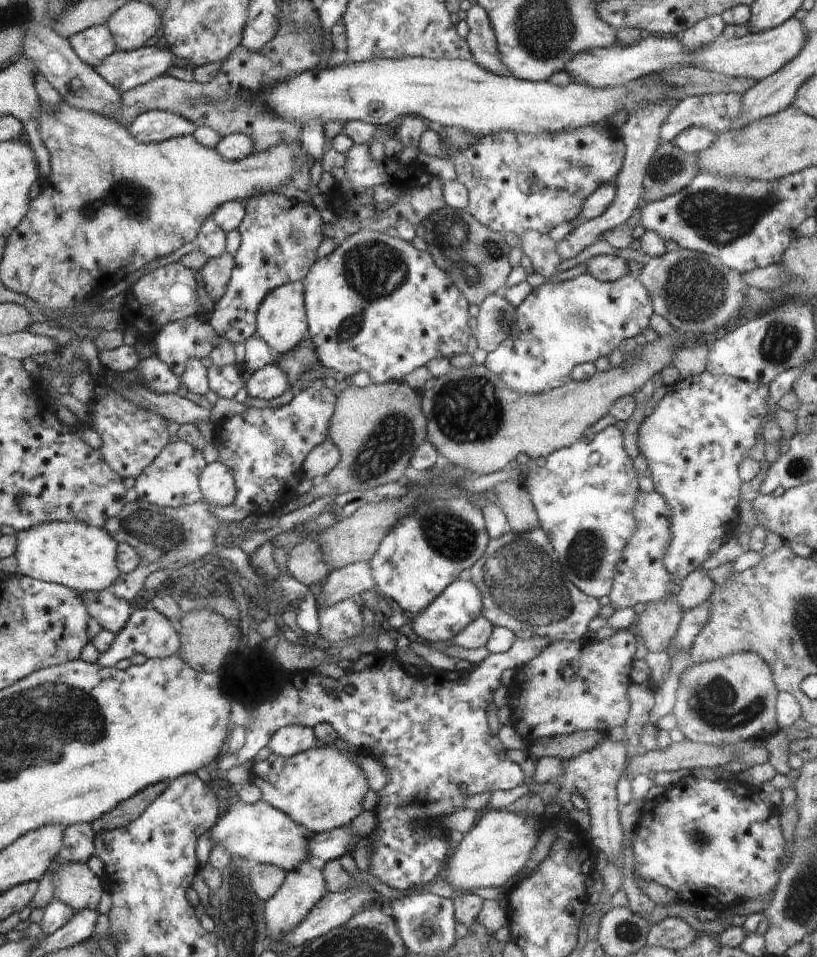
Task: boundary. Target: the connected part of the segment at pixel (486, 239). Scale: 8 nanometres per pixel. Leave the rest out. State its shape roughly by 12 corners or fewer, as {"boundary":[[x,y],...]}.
{"boundary":[[434,210],[431,259],[469,304],[501,293],[512,272],[503,233],[465,210]]}

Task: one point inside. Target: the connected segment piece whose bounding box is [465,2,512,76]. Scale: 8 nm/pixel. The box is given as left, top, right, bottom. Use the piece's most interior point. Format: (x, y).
(481, 40)

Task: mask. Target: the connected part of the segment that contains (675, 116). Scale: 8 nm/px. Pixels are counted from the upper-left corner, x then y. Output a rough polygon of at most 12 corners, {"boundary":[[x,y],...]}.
{"boundary":[[736,92],[683,96],[661,142],[691,126],[718,134],[743,112]]}

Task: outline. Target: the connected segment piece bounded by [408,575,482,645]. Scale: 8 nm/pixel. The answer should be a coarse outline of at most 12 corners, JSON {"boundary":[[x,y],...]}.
{"boundary":[[464,575],[409,624],[447,644],[476,620],[482,594]]}

